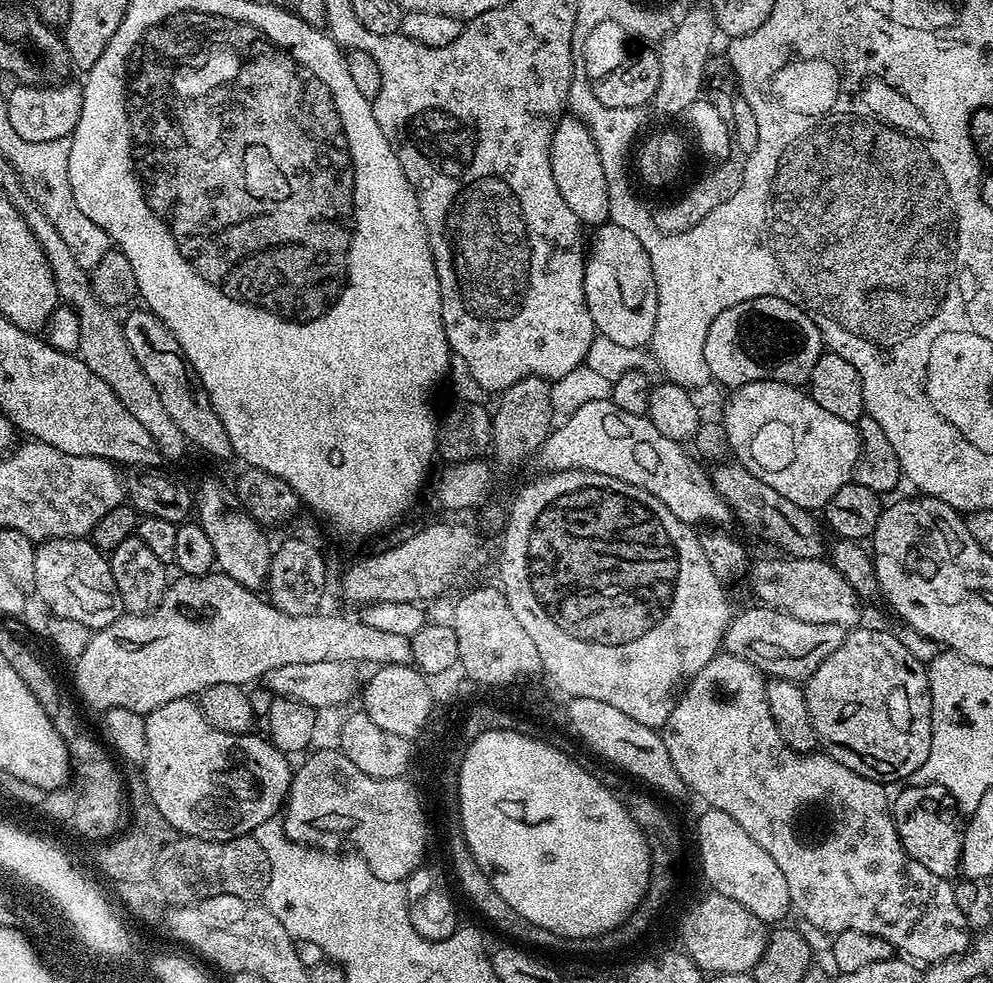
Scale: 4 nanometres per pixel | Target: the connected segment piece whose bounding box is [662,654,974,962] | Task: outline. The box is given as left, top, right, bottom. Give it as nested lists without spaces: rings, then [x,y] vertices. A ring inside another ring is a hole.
[[[717,654],[713,660],[706,662],[706,666],[696,676],[688,681],[683,689],[684,694],[682,692],[675,701],[670,718],[662,729],[666,750],[670,753],[670,762],[674,762],[674,770],[678,770],[685,789],[689,793],[697,792],[705,800],[705,805],[708,808],[717,808],[730,814],[730,818],[734,818],[734,822],[738,822],[738,826],[742,826],[742,830],[746,830],[746,834],[750,834],[750,838],[754,838],[754,842],[758,842],[758,846],[762,846],[762,850],[766,850],[766,854],[770,854],[770,858],[774,858],[774,862],[778,862],[778,870],[782,870],[782,878],[786,878],[786,886],[790,890],[792,908],[795,911],[800,911],[814,927],[821,928],[822,931],[829,932],[829,934],[837,932],[874,934],[878,938],[890,942],[890,946],[897,953],[916,962],[921,962],[920,960],[939,962],[964,955],[969,951],[974,936],[973,933],[968,933],[968,920],[964,917],[963,910],[960,909],[960,900],[956,897],[955,890],[952,889],[953,881],[951,879],[943,880],[930,874],[930,870],[926,870],[926,866],[922,866],[922,862],[914,862],[914,858],[910,858],[906,854],[906,850],[898,838],[896,821],[892,818],[889,789],[878,780],[862,778],[862,774],[854,774],[854,770],[842,766],[842,762],[838,762],[833,756],[801,754],[790,750],[786,746],[786,742],[782,742],[782,738],[774,726],[774,718],[768,709],[765,687],[765,677],[756,665],[740,656],[727,654]]]

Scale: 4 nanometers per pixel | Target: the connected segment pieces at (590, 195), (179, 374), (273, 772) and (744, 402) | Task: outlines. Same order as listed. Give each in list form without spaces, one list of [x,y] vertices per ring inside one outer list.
[[[571,114],[565,115],[556,125],[550,142],[550,166],[554,170],[554,186],[558,186],[558,194],[562,194],[566,206],[574,210],[581,225],[609,223],[610,194],[606,190],[606,174],[602,171],[598,146],[594,146],[583,122]]]
[[[147,310],[132,312],[123,317],[126,342],[130,342],[130,350],[134,350],[134,358],[138,358],[138,366],[146,370],[146,378],[154,382],[154,390],[161,394],[162,403],[178,428],[182,430],[187,443],[194,449],[201,448],[208,456],[216,460],[233,459],[234,453],[230,446],[230,434],[226,434],[226,426],[222,426],[222,418],[214,410],[198,374],[184,357],[178,346],[178,338],[170,334],[170,330],[154,313]]]
[[[192,698],[166,702],[166,706],[158,706],[158,710],[147,713],[144,721],[146,722],[146,758],[142,765],[142,775],[150,790],[150,798],[154,798],[154,806],[162,810],[162,818],[166,818],[168,825],[179,835],[197,836],[203,840],[237,840],[240,836],[255,833],[256,828],[262,826],[262,822],[273,819],[285,807],[289,788],[292,785],[294,768],[293,765],[288,765],[289,757],[272,745],[271,739],[263,735],[262,737],[256,736],[257,734],[235,736],[229,732],[219,732],[217,728],[210,726],[210,722],[206,722],[199,703]]]
[[[759,380],[758,382],[742,385],[729,396],[732,397],[724,404],[722,423],[726,430],[726,438],[730,438],[730,446],[732,447],[732,456],[735,463],[742,465],[746,470],[750,470],[750,474],[754,474],[754,478],[762,478],[762,482],[766,482],[766,486],[778,490],[778,494],[782,494],[782,498],[790,498],[790,502],[809,510],[820,510],[830,502],[830,498],[834,498],[834,494],[838,494],[838,490],[842,490],[844,484],[853,479],[856,463],[858,462],[858,454],[860,453],[860,434],[857,425],[850,422],[842,422],[842,418],[837,418],[835,414],[822,410],[822,406],[818,406],[818,402],[814,402],[812,395],[805,391],[803,387],[794,384],[783,384],[777,380]]]

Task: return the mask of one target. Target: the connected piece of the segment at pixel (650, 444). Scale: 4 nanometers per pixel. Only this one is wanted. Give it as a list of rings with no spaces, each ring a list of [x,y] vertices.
[[[608,399],[586,402],[568,414],[563,422],[561,428],[560,425],[553,427],[548,441],[538,453],[538,460],[553,468],[553,473],[579,470],[621,480],[658,498],[658,502],[684,524],[708,524],[704,526],[724,530],[729,527],[728,523],[733,523],[732,507],[718,494],[711,475],[703,472],[699,468],[701,465],[680,449],[683,448],[681,441],[658,434],[647,416],[626,414],[626,410],[618,410],[618,406]]]

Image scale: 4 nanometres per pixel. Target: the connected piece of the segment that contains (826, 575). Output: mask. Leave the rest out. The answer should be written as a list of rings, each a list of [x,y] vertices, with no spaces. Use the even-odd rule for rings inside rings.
[[[780,558],[784,560],[760,560],[751,565],[752,592],[757,596],[761,605],[777,608],[779,612],[790,614],[802,622],[818,622],[833,624],[845,630],[851,630],[861,623],[860,607],[862,601],[855,590],[846,582],[846,578],[827,559],[797,560],[795,558]]]

